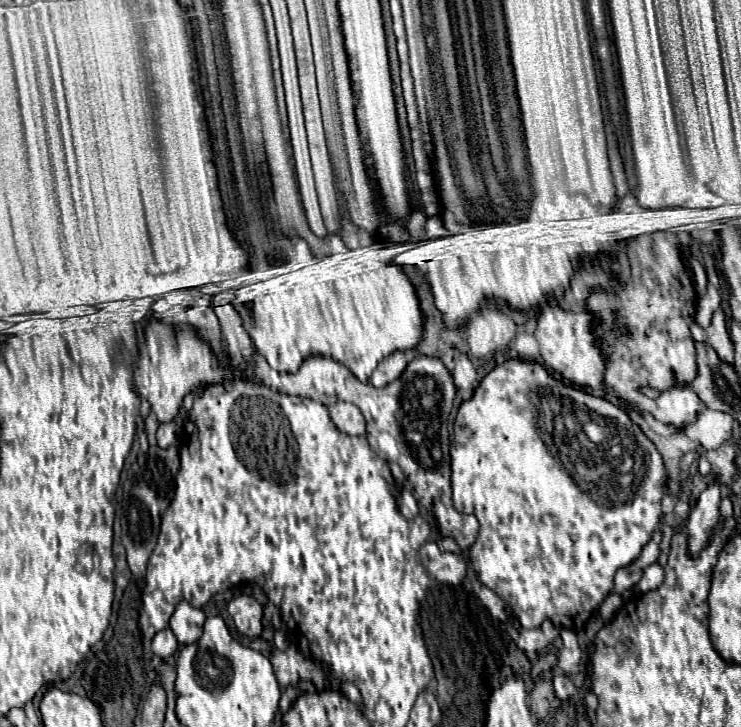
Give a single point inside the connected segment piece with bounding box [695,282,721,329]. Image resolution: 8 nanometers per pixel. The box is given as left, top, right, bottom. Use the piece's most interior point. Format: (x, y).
(710, 301)

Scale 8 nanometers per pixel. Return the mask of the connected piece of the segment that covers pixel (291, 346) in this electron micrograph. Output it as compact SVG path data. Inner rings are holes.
M359 248L347 250L345 254L327 256L307 268L291 274L271 278L263 284L245 286L235 290L233 306L243 320L245 332L251 336L255 350L269 362L277 372L295 374L303 360L311 356L325 356L347 366L361 382L367 382L379 360L387 358L397 350L411 350L421 340L423 316L415 288L403 274L401 266L393 262L393 248Z

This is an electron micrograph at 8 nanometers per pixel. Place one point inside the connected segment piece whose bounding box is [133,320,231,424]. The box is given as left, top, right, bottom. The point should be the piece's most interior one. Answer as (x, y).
(171, 362)

